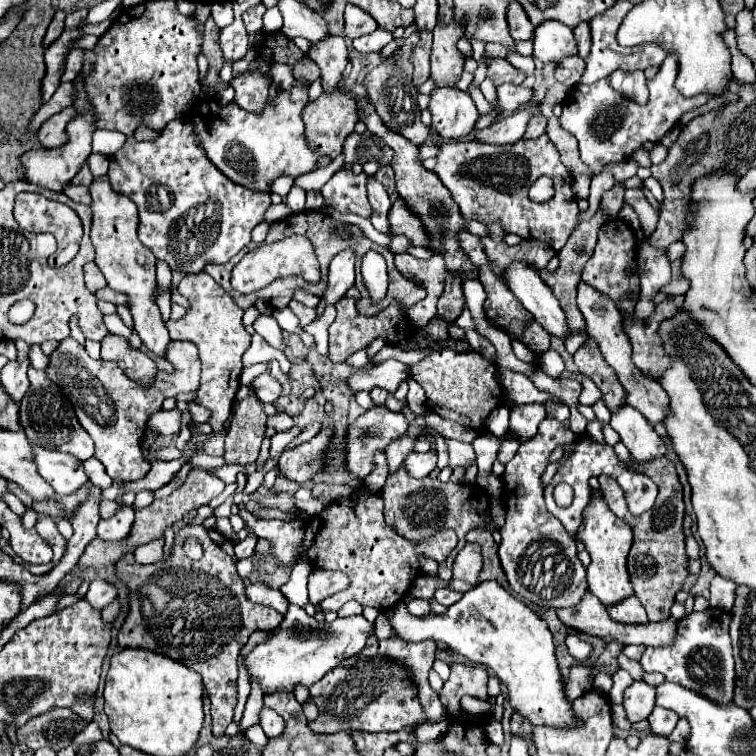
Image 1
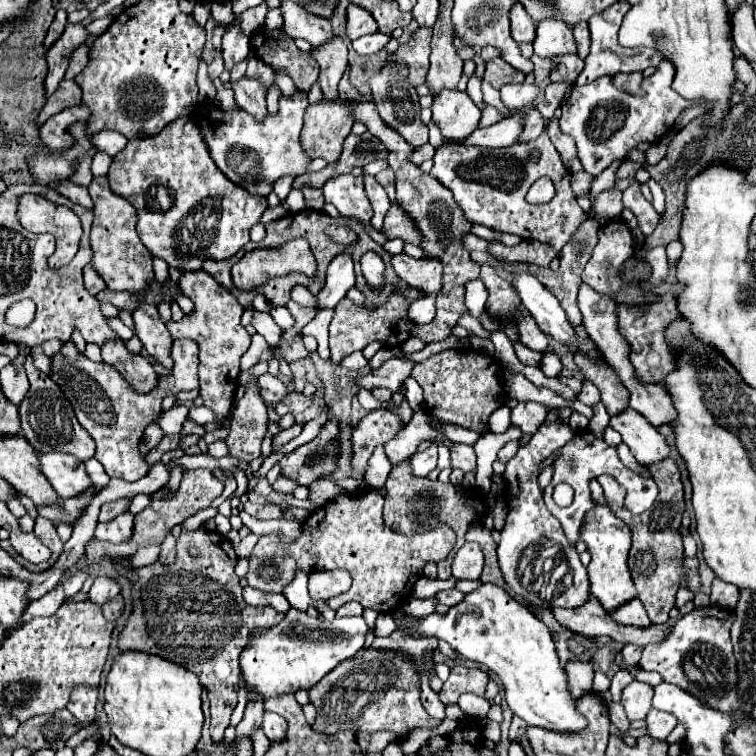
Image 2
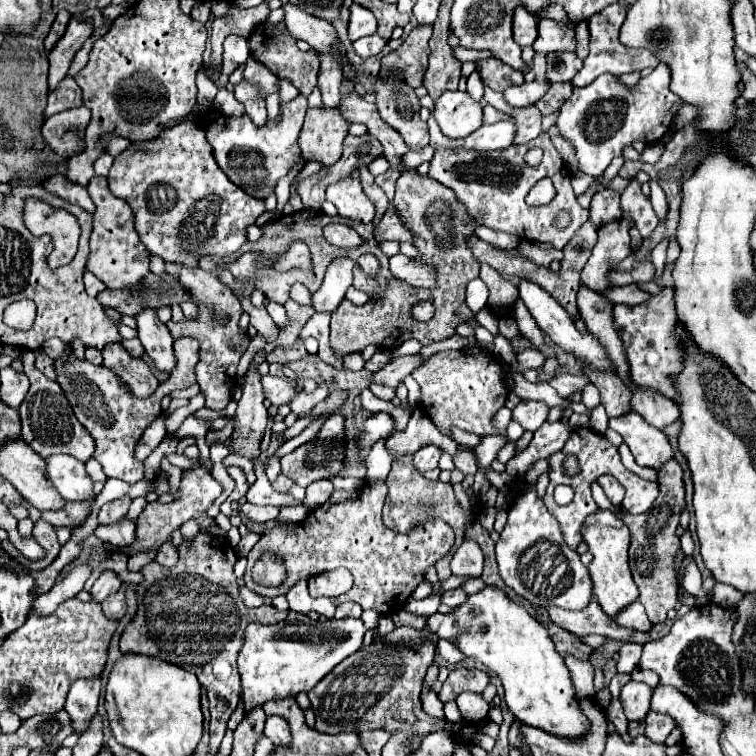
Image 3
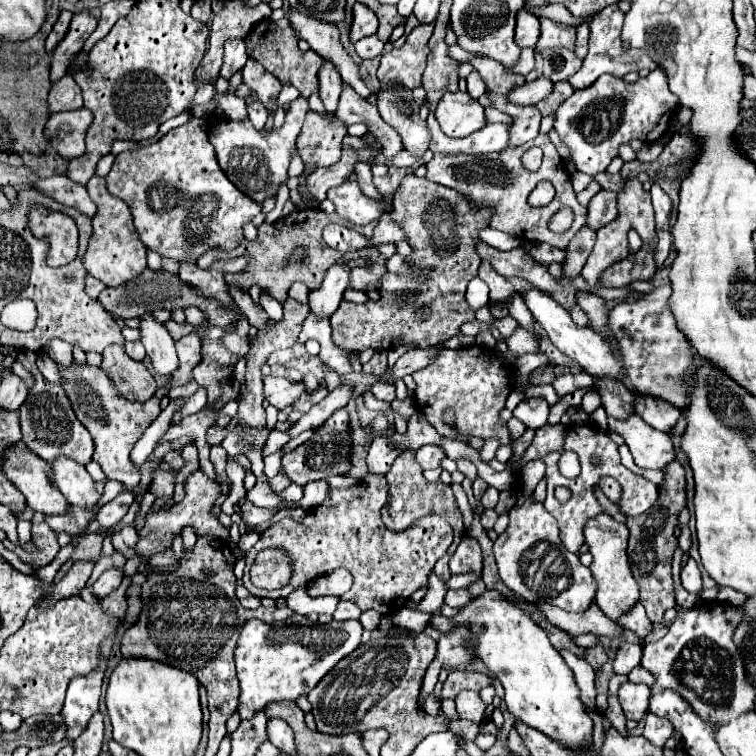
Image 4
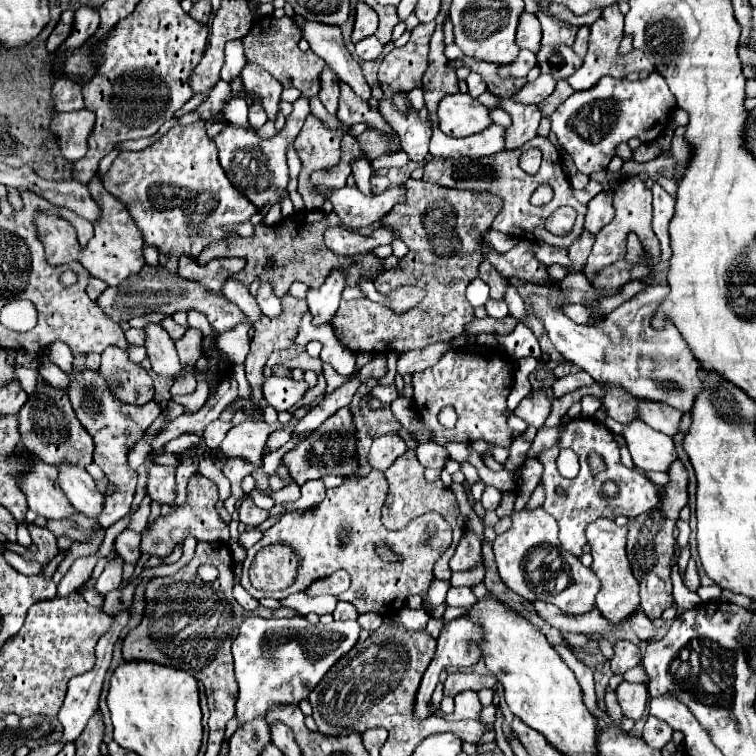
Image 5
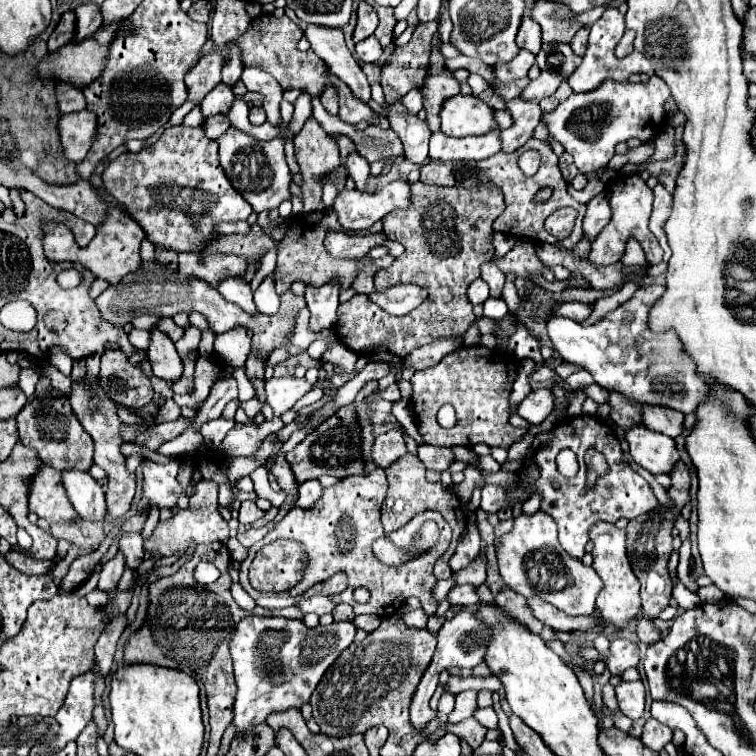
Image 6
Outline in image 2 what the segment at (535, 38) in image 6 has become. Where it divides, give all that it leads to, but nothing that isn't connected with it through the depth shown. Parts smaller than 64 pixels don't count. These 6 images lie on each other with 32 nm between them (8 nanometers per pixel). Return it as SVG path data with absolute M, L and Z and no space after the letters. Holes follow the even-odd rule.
M514 4L510 10L510 30L512 30L512 38L516 42L532 42L536 36L536 26L530 20L530 16L526 14L522 4Z

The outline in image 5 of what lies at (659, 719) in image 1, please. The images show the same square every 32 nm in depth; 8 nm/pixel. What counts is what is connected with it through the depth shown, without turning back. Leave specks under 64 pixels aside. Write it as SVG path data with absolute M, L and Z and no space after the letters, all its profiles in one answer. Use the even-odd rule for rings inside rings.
M648 716L646 720L646 726L644 726L644 732L642 732L642 738L652 746L652 748L664 748L666 742L672 738L672 732L670 726L666 726L666 722L654 718L654 716Z

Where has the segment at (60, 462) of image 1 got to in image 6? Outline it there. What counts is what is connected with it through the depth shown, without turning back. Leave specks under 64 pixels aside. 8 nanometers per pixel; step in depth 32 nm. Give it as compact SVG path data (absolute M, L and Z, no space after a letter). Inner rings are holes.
M76 468L62 470L60 474L62 474L62 486L70 502L74 504L76 512L86 520L100 522L106 514L106 502L98 482L88 472Z

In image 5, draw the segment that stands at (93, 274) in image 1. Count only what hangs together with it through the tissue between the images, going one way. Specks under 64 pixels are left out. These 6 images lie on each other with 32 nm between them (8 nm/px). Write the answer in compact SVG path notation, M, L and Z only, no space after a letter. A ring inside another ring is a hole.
M90 276L90 284L86 286L86 292L88 292L88 296L90 296L90 298L94 298L94 300L96 300L96 298L106 290L106 288L108 288L108 284L106 284L106 282L102 282L102 280L98 280L98 278L92 278L92 276Z

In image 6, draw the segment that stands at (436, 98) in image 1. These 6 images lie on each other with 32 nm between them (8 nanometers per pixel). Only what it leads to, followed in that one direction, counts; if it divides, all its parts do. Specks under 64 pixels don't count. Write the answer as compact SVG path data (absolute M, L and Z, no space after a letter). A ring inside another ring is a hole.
M456 94L454 98L446 98L440 110L442 120L442 132L446 136L464 138L464 136L476 136L484 134L492 128L496 128L494 122L494 110L486 106L482 100L474 96Z

